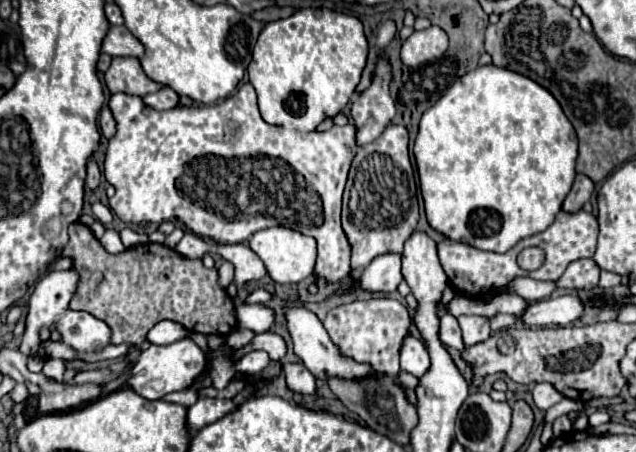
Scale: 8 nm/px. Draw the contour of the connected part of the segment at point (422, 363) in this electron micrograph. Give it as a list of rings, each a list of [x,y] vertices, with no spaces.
[[[405,335],[399,359],[401,359],[401,369],[415,377],[421,377],[421,373],[429,369],[429,355],[425,353],[425,345],[413,335]]]

